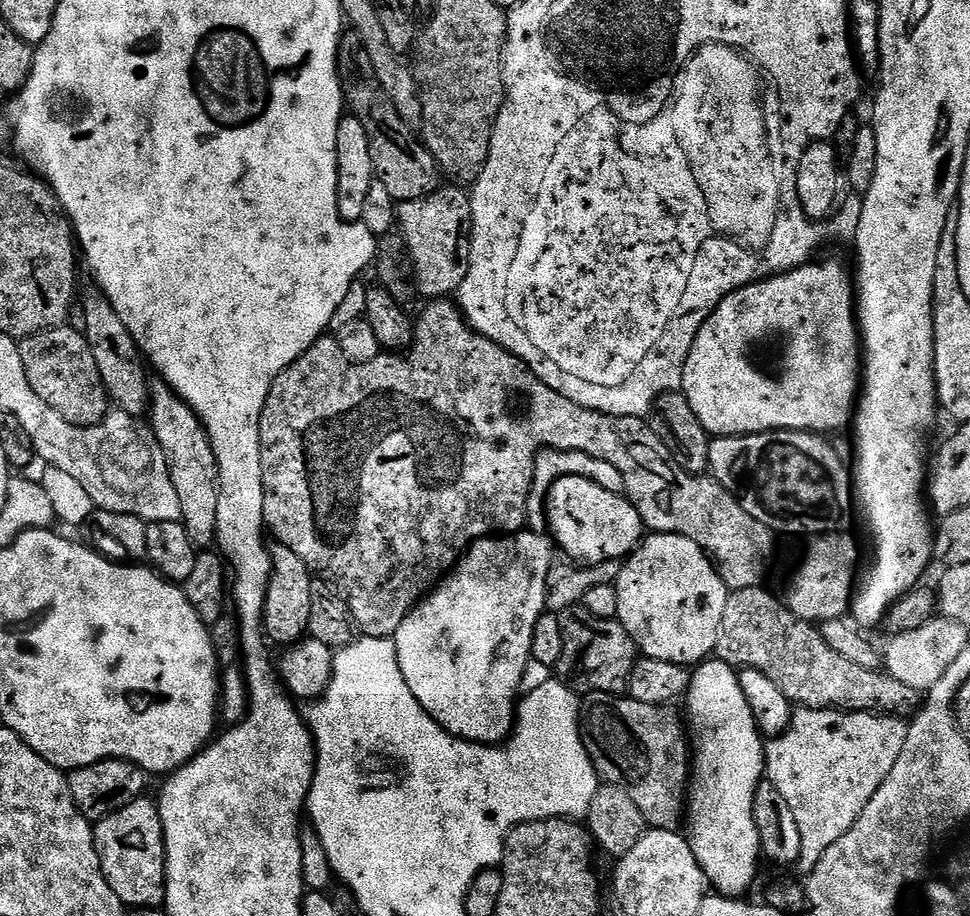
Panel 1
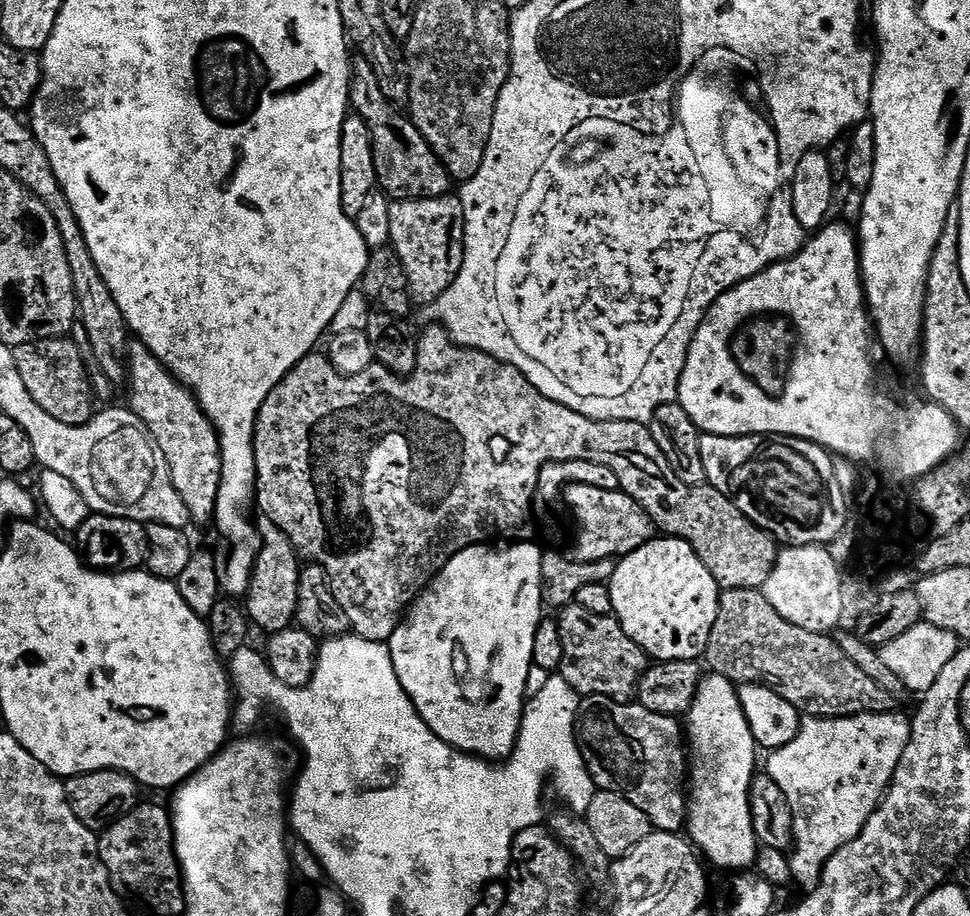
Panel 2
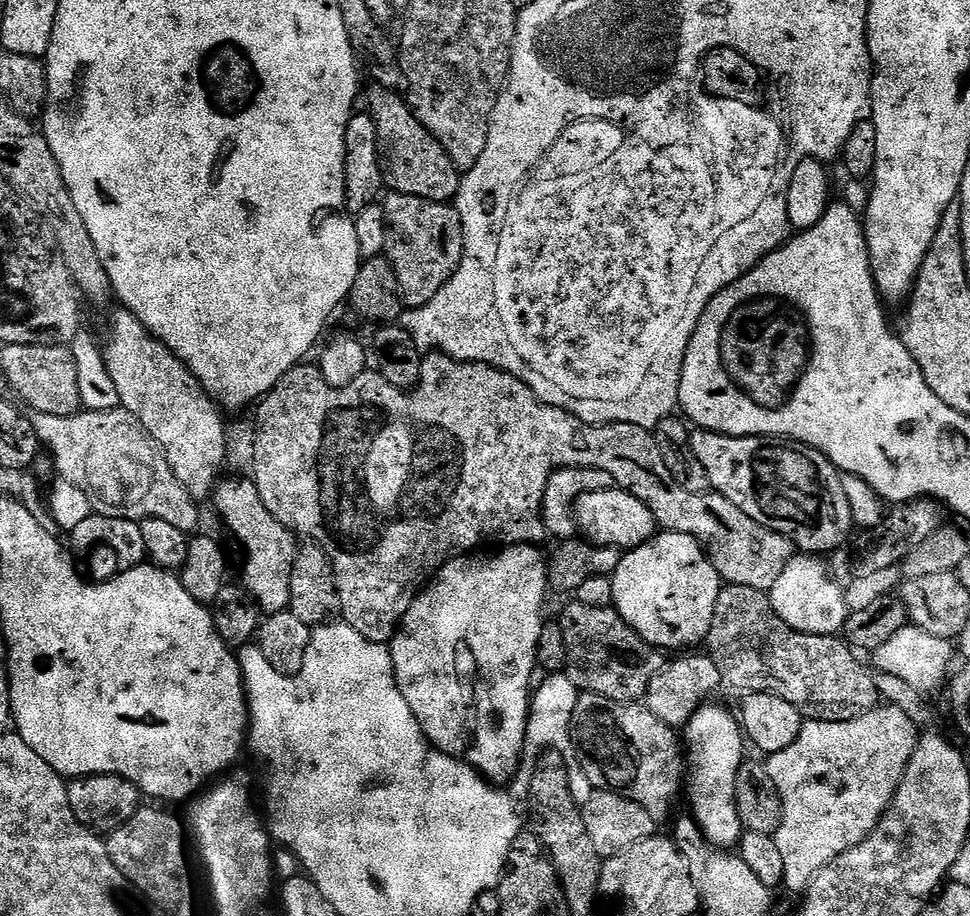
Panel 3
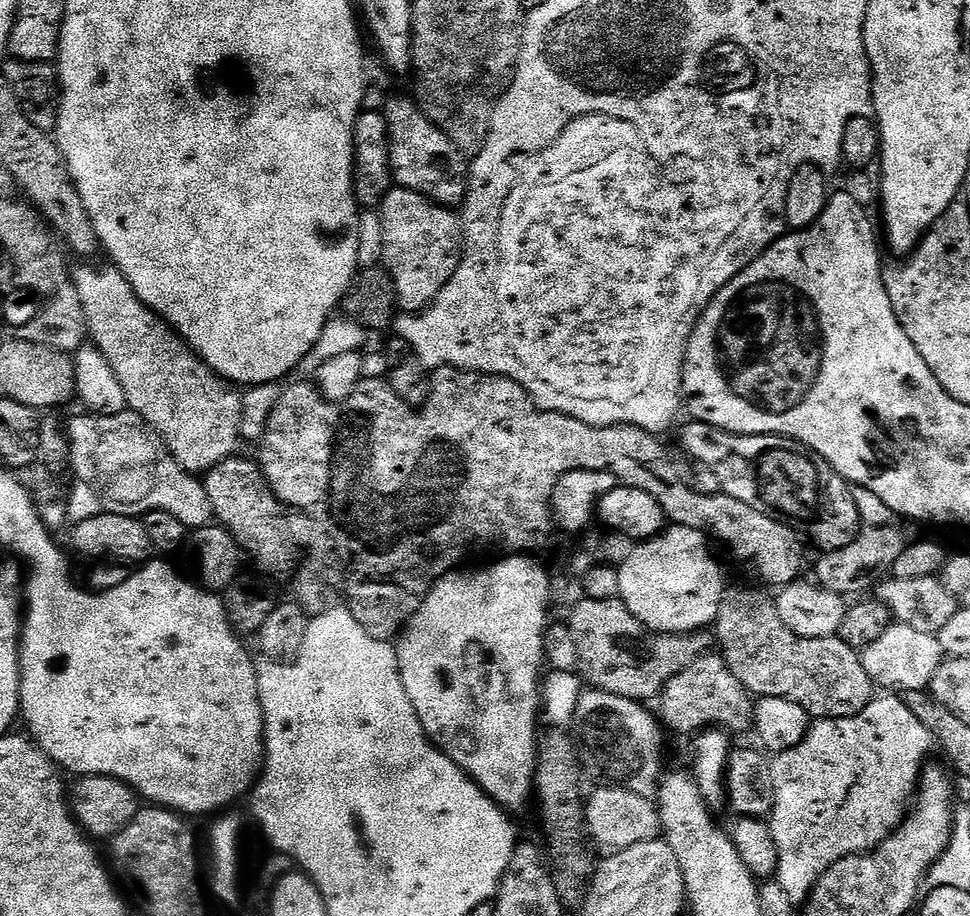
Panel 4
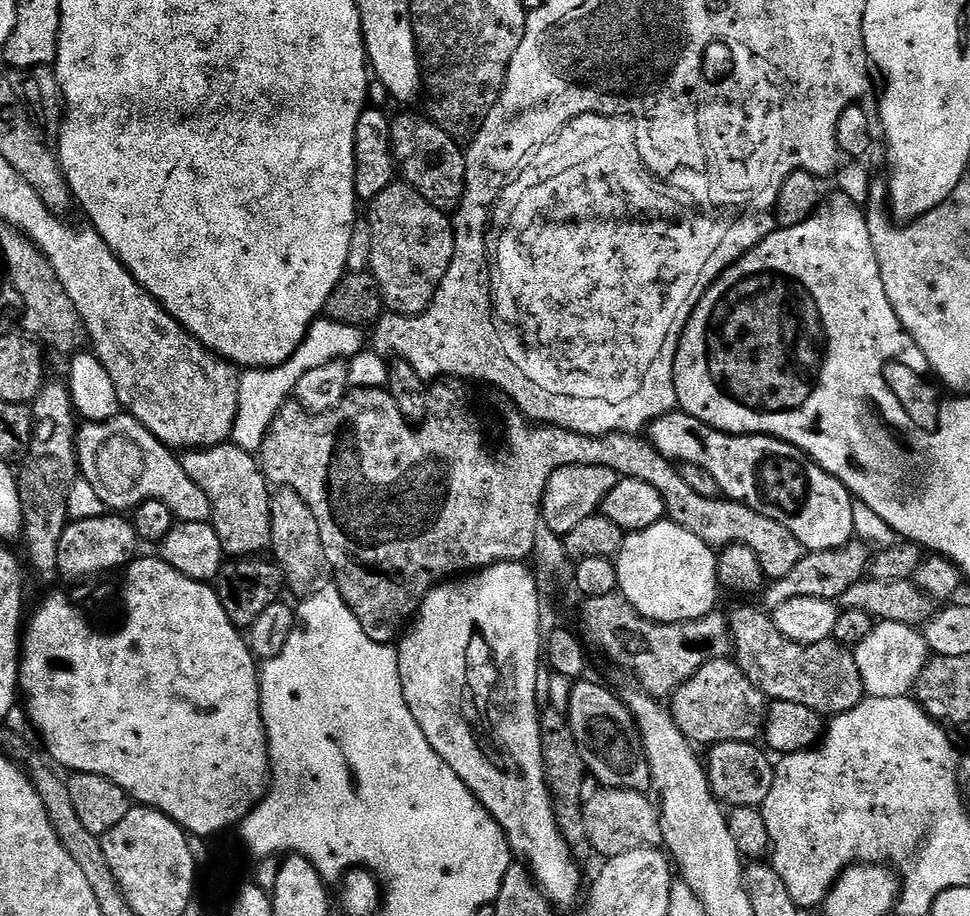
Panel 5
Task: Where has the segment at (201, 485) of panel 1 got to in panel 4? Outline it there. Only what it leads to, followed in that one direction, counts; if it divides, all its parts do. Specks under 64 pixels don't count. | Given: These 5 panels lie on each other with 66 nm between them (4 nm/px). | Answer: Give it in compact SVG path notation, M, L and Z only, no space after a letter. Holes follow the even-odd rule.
M92 262L81 264L84 265L77 272L75 269L71 277L82 302L84 323L88 326L91 343L105 356L114 370L125 394L127 407L143 418L172 458L187 472L206 474L224 460L233 459L237 455L236 447L242 444L240 419L243 395L214 370L210 370L210 366L203 364L199 356L188 347L188 343L162 317L141 302L138 294L134 294L130 282L126 282L118 269L114 266L95 268Z

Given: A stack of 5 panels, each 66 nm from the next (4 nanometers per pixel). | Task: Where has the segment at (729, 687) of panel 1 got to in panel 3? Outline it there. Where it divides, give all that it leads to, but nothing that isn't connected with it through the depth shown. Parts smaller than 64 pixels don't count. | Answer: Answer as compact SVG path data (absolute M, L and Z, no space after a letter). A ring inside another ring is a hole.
M716 702L699 708L683 729L686 745L686 800L692 803L690 815L704 831L704 837L717 848L725 850L739 845L746 829L736 809L736 775L746 759L746 737L735 715L732 716Z

